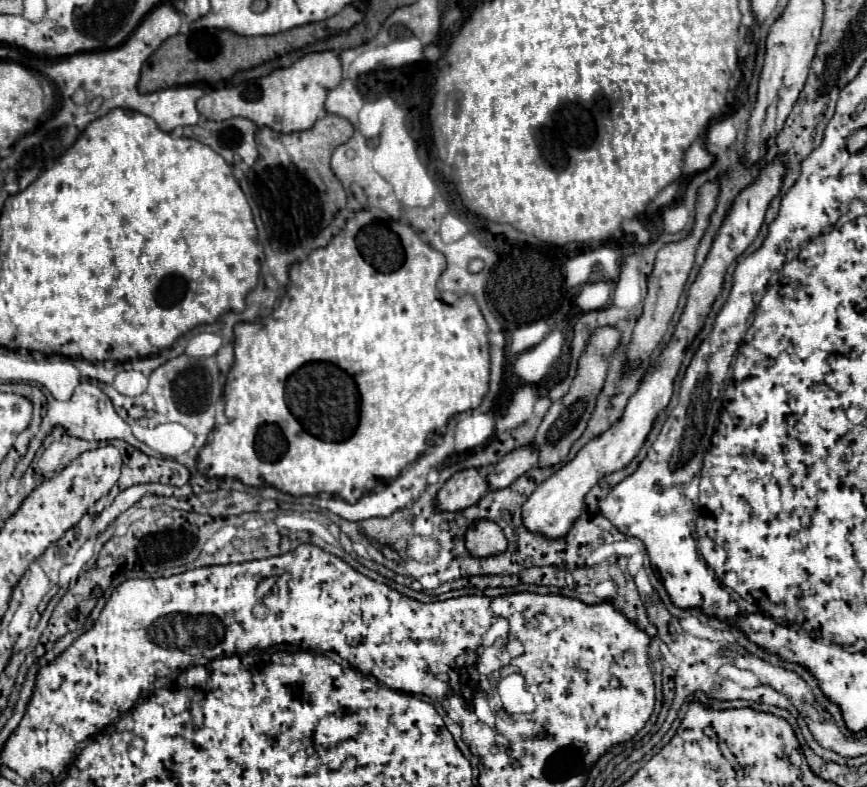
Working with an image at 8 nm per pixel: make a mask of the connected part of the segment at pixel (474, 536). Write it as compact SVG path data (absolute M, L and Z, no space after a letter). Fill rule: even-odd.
M477 519L465 533L465 545L473 557L489 557L507 549L503 529L489 519Z

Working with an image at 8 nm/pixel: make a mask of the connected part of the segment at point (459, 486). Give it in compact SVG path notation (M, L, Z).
M463 469L455 473L437 493L437 507L445 511L461 511L477 503L489 491L485 475L479 469Z

